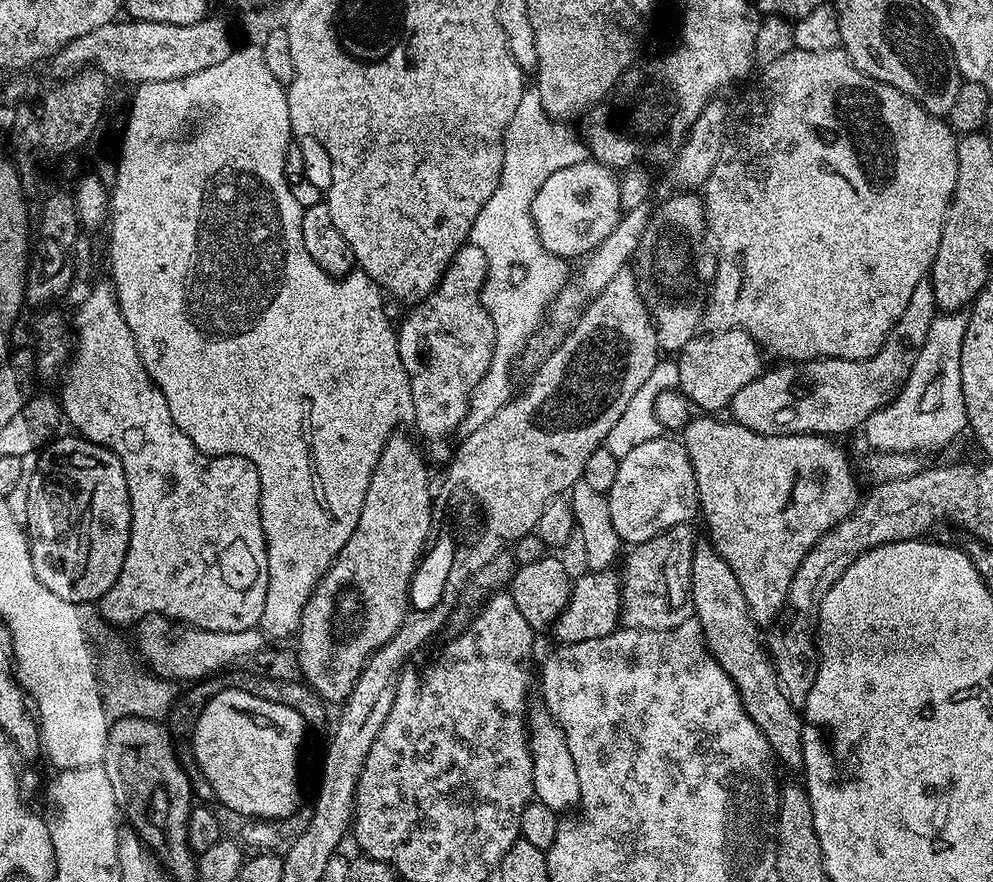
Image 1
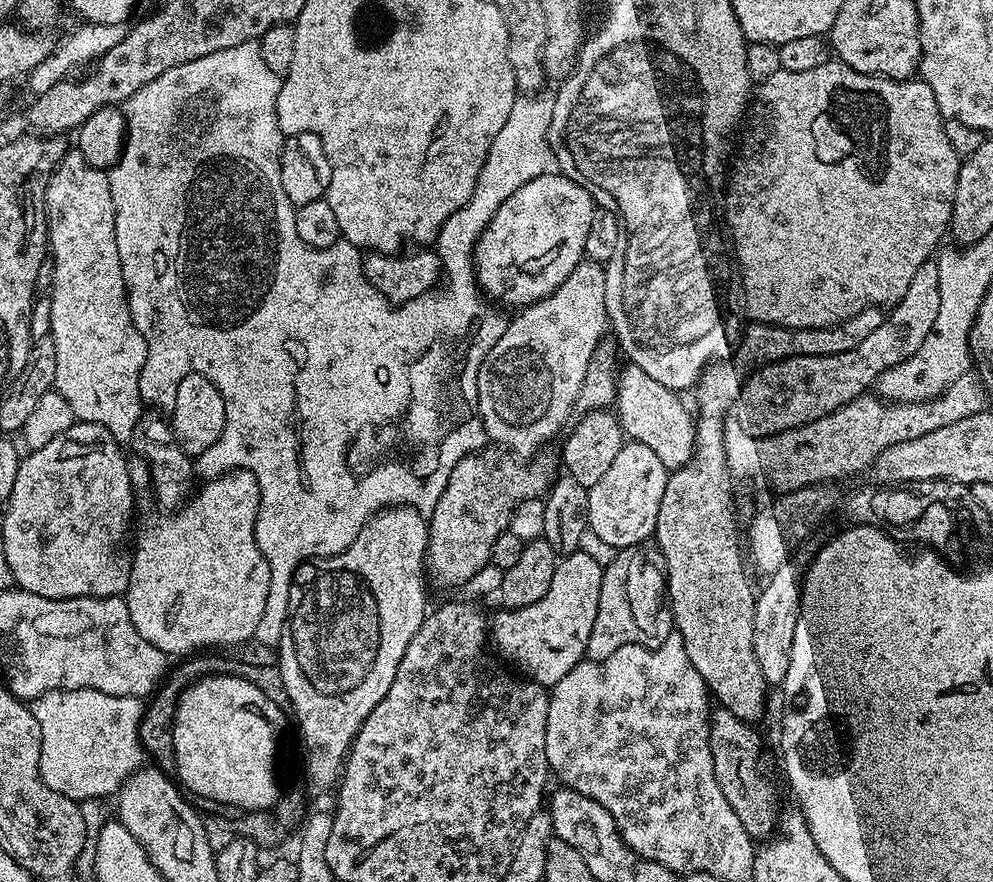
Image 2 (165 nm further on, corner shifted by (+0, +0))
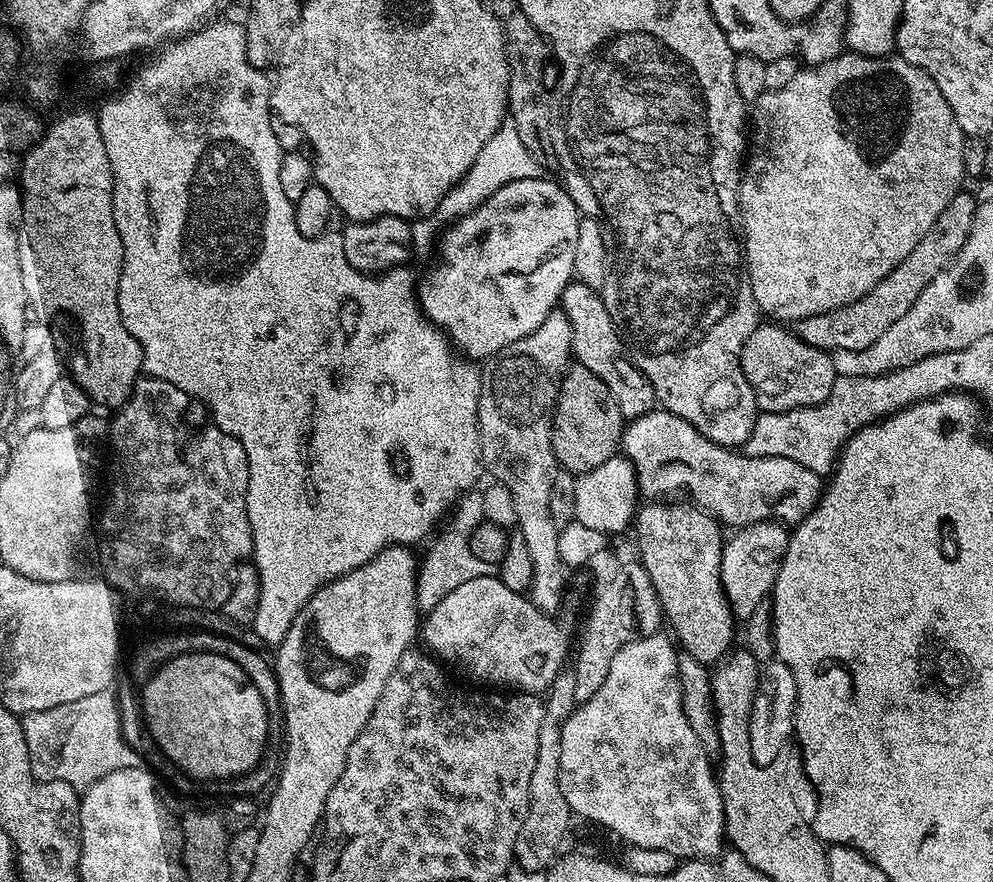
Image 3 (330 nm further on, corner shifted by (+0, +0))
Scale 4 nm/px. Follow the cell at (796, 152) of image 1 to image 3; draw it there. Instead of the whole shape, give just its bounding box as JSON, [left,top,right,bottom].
[738,54,966,322]

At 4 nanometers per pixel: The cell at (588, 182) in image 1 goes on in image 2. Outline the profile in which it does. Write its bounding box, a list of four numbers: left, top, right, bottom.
[476,174,594,306]

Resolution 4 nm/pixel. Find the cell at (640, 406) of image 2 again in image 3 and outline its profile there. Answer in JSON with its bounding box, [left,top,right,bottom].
[559,282,657,421]

